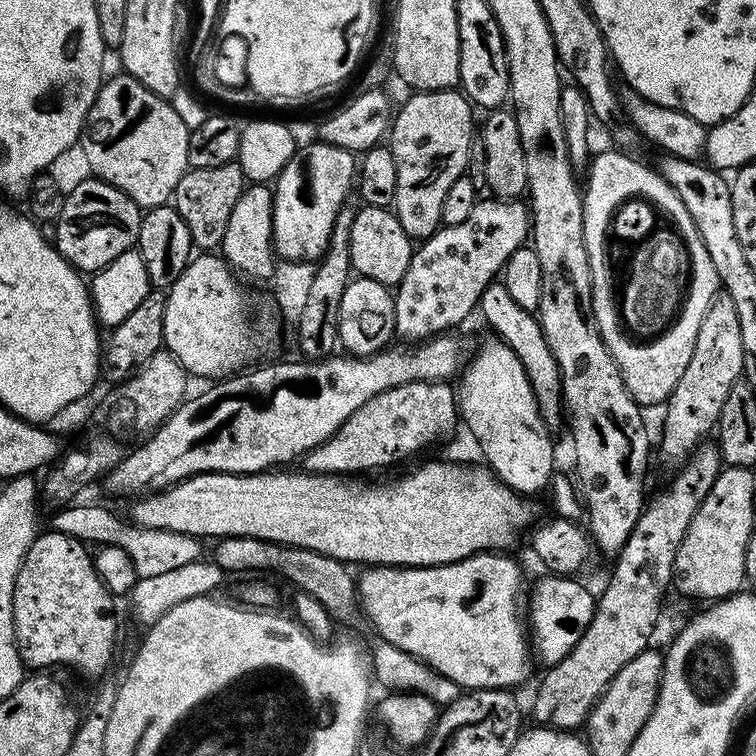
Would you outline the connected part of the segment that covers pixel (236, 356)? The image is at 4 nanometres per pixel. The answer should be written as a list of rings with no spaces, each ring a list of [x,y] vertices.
[[[216,254],[198,256],[189,259],[188,265],[171,281],[164,297],[164,348],[193,377],[227,378],[243,369],[256,352],[255,346],[248,344],[244,296],[236,281],[237,273],[227,260]]]

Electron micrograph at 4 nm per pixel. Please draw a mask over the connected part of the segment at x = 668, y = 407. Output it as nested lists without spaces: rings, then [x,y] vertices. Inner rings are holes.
[[[728,292],[716,294],[702,320],[695,342],[694,354],[686,371],[666,401],[660,450],[668,458],[685,459],[719,425],[721,410],[730,390],[741,379],[744,371],[744,347],[741,323]]]

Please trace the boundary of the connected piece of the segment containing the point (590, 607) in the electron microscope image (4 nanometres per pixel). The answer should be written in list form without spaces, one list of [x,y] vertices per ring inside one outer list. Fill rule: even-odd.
[[[544,574],[544,577],[532,588],[532,605],[526,614],[530,626],[530,644],[540,655],[544,666],[553,666],[564,658],[578,645],[579,639],[586,633],[591,620],[595,616],[597,597],[584,584],[579,584],[572,576]]]

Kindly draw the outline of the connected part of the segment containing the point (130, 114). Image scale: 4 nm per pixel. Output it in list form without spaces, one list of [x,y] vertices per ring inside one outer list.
[[[119,74],[101,83],[94,102],[84,119],[84,128],[80,132],[78,148],[84,151],[84,160],[93,177],[105,180],[116,188],[121,188],[141,209],[152,210],[163,205],[171,197],[176,183],[188,171],[187,162],[188,135],[190,129],[178,116],[178,111],[165,97],[151,92],[142,82],[133,76]]]

